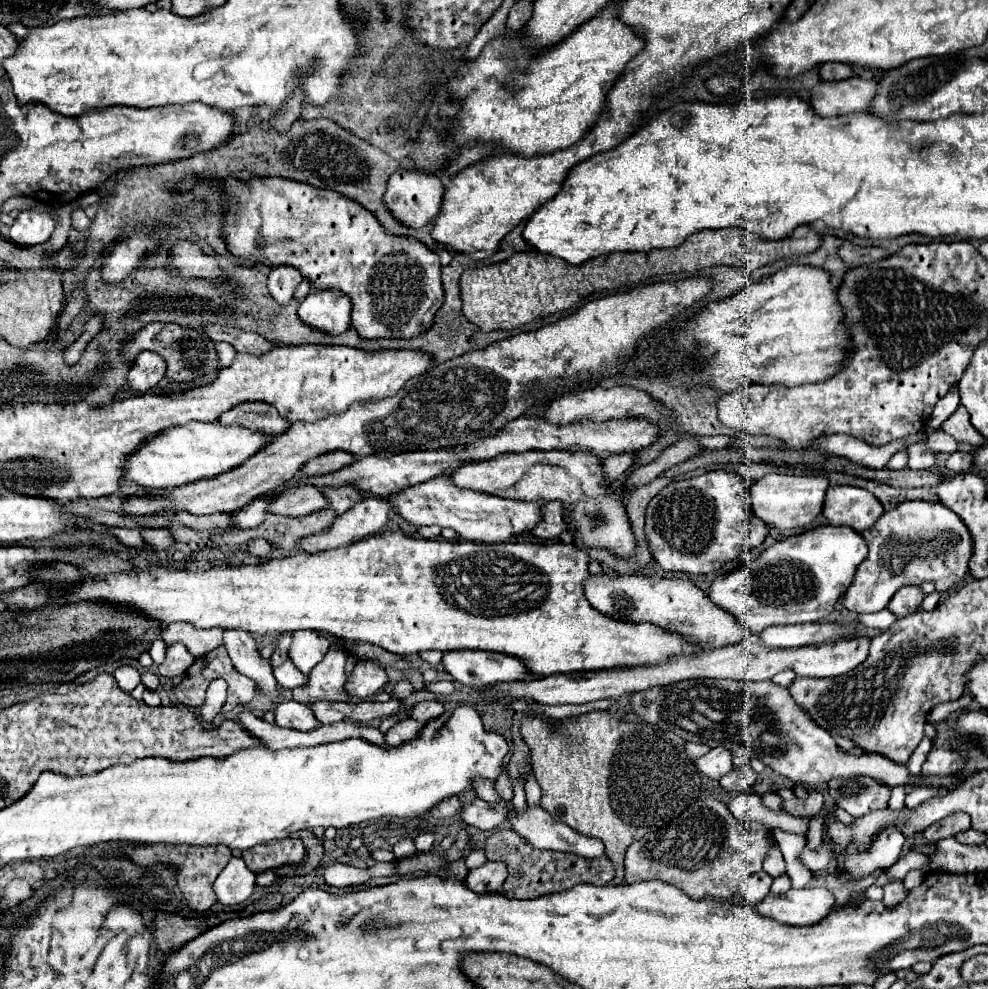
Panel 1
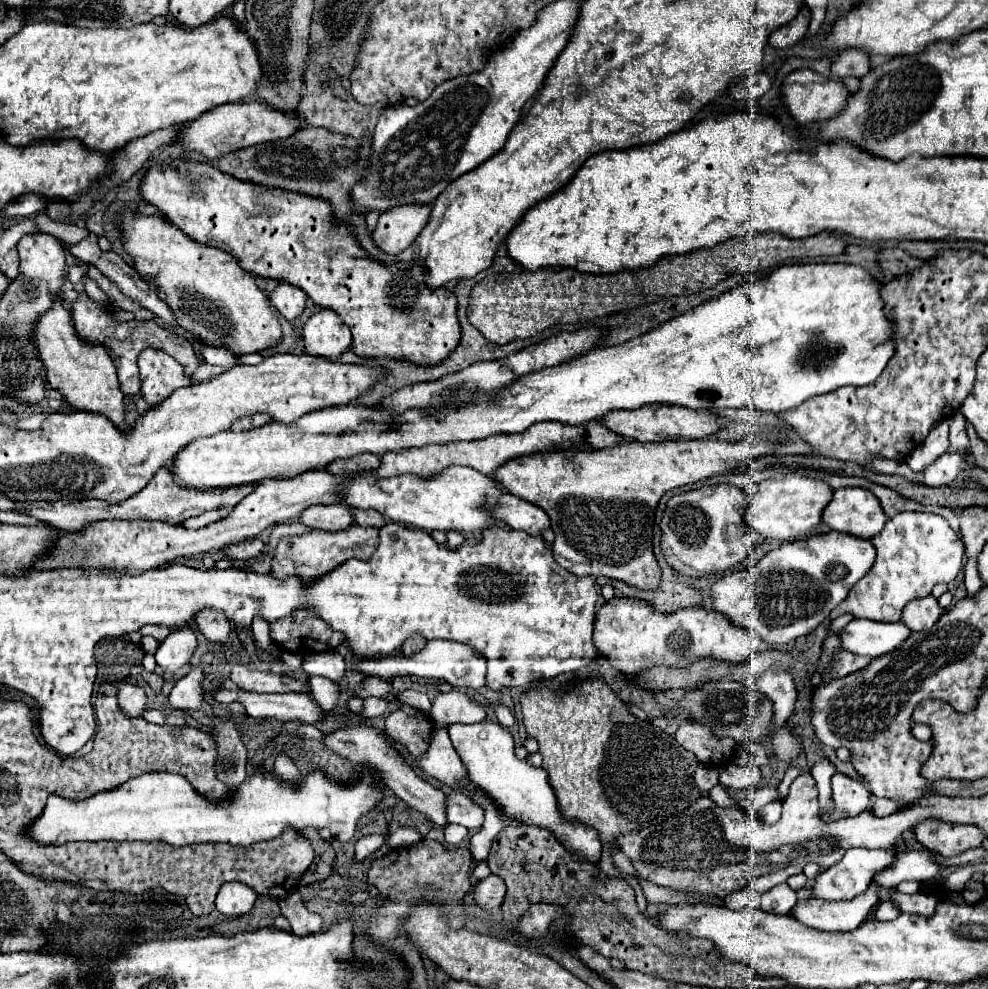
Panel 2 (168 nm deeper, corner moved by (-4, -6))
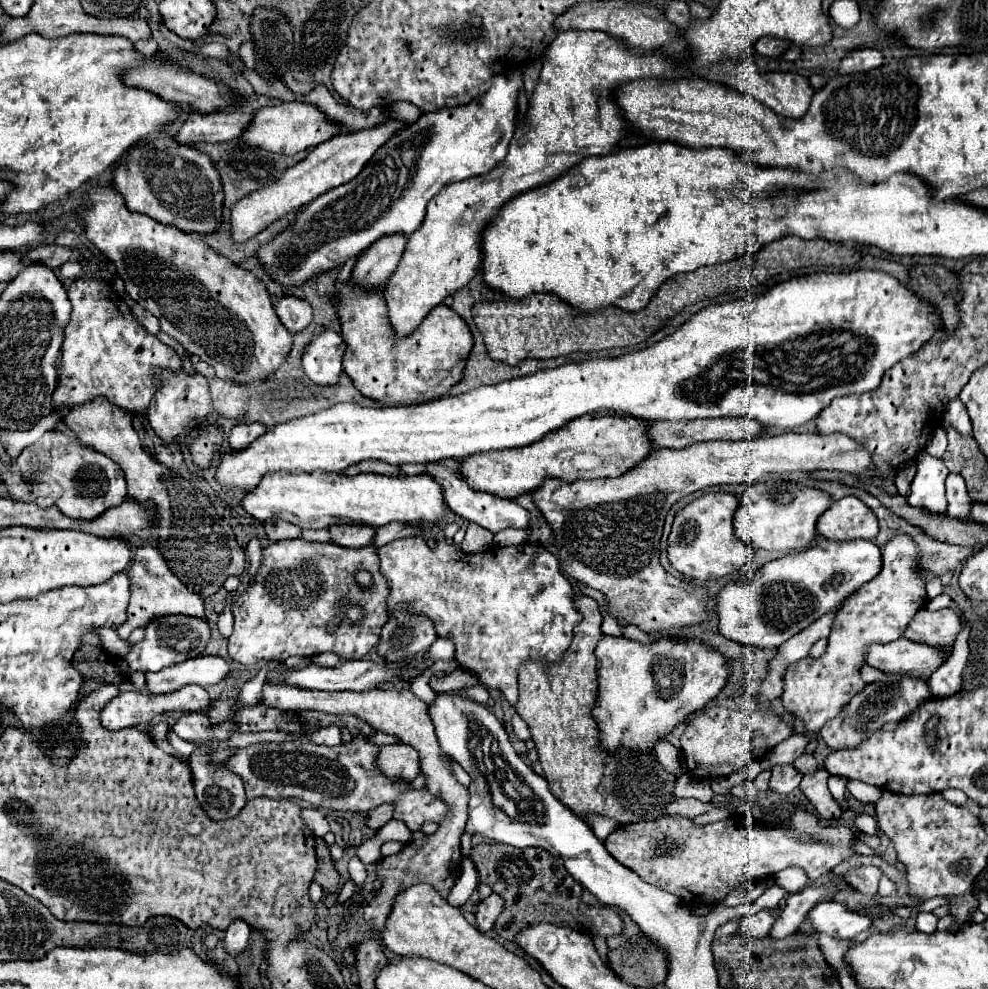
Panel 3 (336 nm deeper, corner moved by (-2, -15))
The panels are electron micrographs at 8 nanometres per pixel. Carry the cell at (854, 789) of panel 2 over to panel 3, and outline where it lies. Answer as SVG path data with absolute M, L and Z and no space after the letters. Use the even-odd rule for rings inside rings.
M816 771L816 773L806 773L802 777L800 789L808 797L808 801L814 805L816 813L822 819L840 819L842 815L842 803L832 797L826 781L830 773L828 771Z

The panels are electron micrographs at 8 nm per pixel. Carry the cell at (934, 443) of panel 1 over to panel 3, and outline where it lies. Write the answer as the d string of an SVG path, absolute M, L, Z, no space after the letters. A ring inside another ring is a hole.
M952 399L946 407L946 411L942 413L942 429L950 429L950 427L954 427L962 437L972 435L972 423L970 423L970 417L966 415L966 407L962 407L960 399Z

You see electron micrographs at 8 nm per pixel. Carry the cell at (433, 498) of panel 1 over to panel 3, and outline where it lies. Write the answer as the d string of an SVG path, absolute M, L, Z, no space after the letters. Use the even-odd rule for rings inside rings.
M314 473L314 475L266 475L262 487L248 491L242 507L256 519L284 519L298 527L322 529L334 523L364 523L388 525L400 521L404 525L430 523L436 525L446 513L444 489L430 475L374 475L360 473L348 477L344 473Z

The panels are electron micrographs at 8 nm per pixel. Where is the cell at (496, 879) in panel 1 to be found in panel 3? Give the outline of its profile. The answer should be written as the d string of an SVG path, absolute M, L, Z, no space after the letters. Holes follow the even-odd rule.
M492 893L490 897L480 901L478 911L476 911L476 921L478 921L478 927L482 933L488 933L494 927L502 909L504 909L504 899L496 893Z

